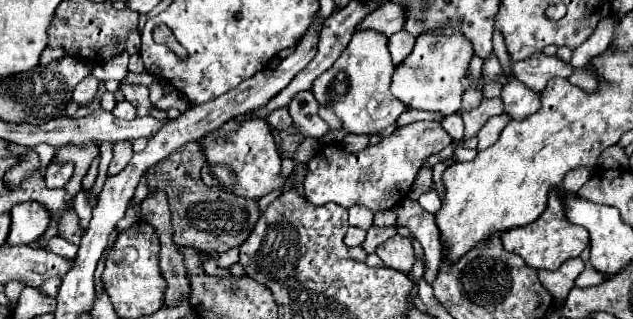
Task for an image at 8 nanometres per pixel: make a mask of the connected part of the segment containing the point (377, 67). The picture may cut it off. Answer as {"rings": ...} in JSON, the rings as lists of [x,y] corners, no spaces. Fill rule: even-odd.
{"rings":[[[372,29],[356,31],[336,63],[314,81],[312,93],[320,105],[328,105],[336,113],[336,117],[344,123],[344,131],[374,135],[396,123],[396,119],[408,111],[408,107],[390,93],[392,75],[394,63],[388,51],[388,37]]]}

